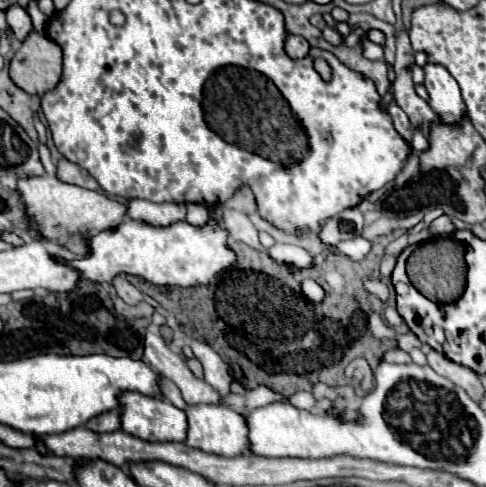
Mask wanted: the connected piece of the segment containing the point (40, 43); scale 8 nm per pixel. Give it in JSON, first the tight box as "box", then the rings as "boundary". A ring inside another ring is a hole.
{"box":[10,31,62,93],"boundary":[[[32,31],[10,63],[10,77],[26,93],[48,93],[62,77],[62,49],[46,33]]]}

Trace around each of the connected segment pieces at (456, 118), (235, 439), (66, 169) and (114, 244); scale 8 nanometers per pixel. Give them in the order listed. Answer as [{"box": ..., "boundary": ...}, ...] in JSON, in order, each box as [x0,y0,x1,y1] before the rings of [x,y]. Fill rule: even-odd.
[{"box":[424,63,468,125],"boundary":[[[428,63],[424,67],[424,73],[424,87],[428,89],[428,105],[432,107],[432,111],[444,125],[462,123],[468,117],[468,111],[456,79],[442,65],[434,63]]]},{"box":[186,405,250,457],"boundary":[[[194,405],[186,409],[188,415],[188,447],[198,447],[200,451],[210,451],[214,455],[226,455],[236,457],[250,453],[250,439],[248,439],[248,425],[246,417],[236,413],[234,409],[228,409],[224,405]]]},{"box":[58,159,100,191],"boundary":[[[60,159],[58,161],[58,177],[66,183],[74,183],[74,185],[80,185],[80,187],[86,187],[86,189],[94,189],[94,191],[100,191],[100,185],[96,183],[96,179],[80,165],[68,161],[68,159]]]},{"box":[68,213,236,287],"boundary":[[[210,213],[210,219],[206,225],[196,227],[190,225],[188,221],[178,221],[166,227],[154,227],[146,221],[134,221],[134,219],[124,219],[118,227],[114,229],[106,229],[100,235],[90,239],[90,253],[84,259],[76,259],[76,261],[68,261],[68,265],[72,265],[76,271],[82,273],[84,279],[88,281],[108,281],[112,283],[114,275],[120,273],[130,273],[130,275],[138,275],[144,277],[146,281],[154,283],[154,285],[180,285],[180,287],[198,287],[198,285],[212,285],[214,279],[218,277],[220,271],[228,269],[232,263],[236,261],[236,253],[228,247],[228,231],[218,223],[218,219],[214,219],[214,215]]]}]

